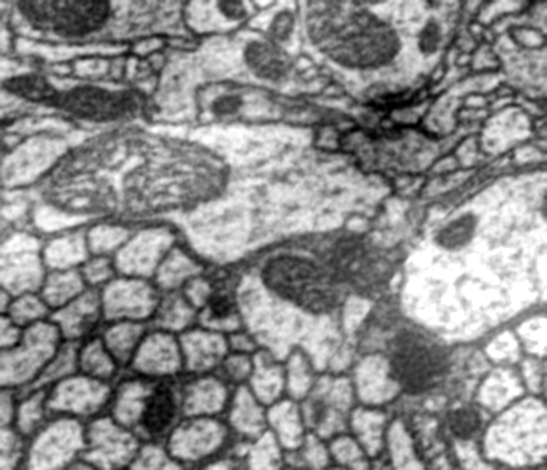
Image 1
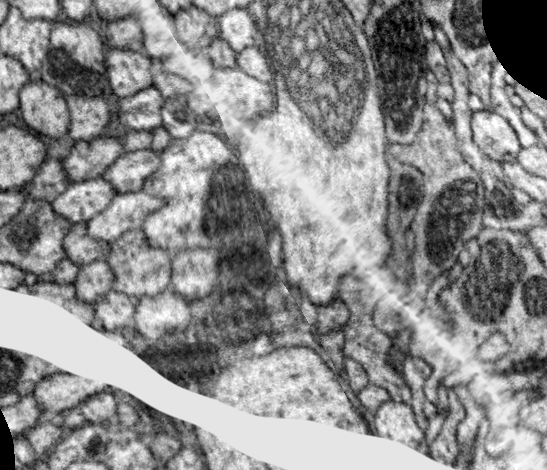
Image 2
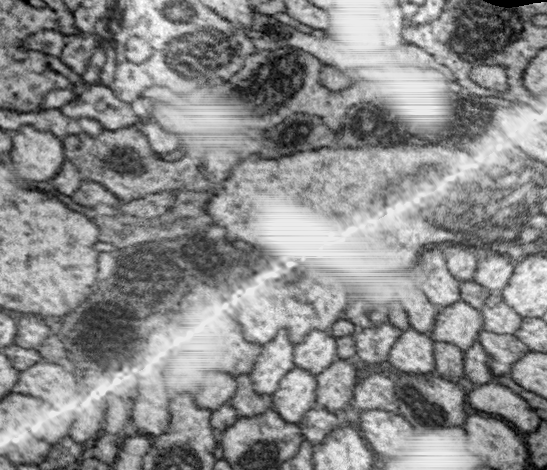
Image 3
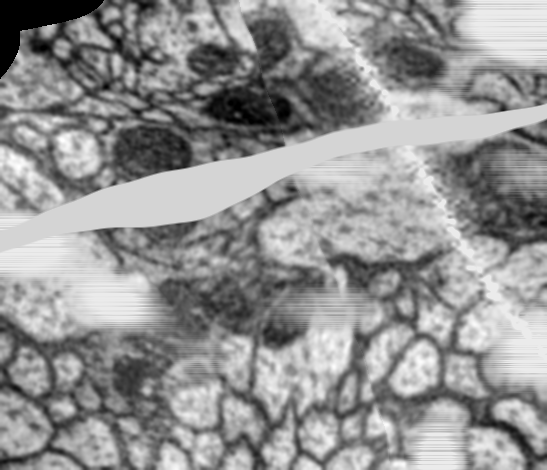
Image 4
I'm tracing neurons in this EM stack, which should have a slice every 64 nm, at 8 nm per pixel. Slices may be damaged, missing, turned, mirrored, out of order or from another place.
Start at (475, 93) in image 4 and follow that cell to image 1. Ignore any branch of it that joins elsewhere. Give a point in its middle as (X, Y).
(26, 164)

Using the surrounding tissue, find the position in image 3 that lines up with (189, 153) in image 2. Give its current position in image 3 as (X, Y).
(323, 309)

